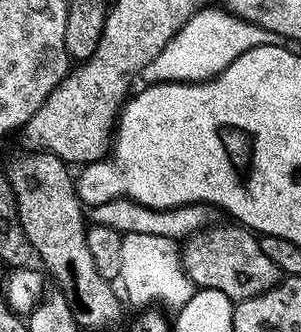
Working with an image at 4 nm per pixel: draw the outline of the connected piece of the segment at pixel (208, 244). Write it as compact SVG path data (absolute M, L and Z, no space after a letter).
M239 223L228 224L232 225L213 224L191 234L183 242L182 260L184 273L197 290L222 291L223 295L235 303L270 291L281 281L282 274L263 253L257 234Z

